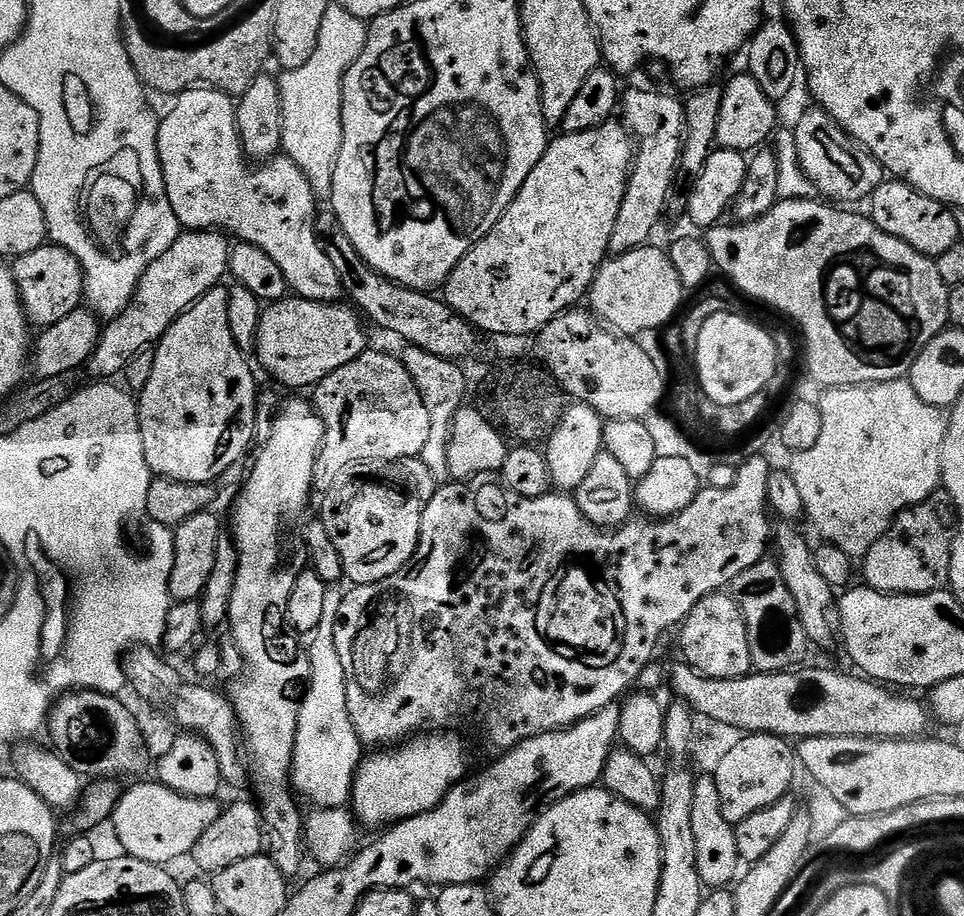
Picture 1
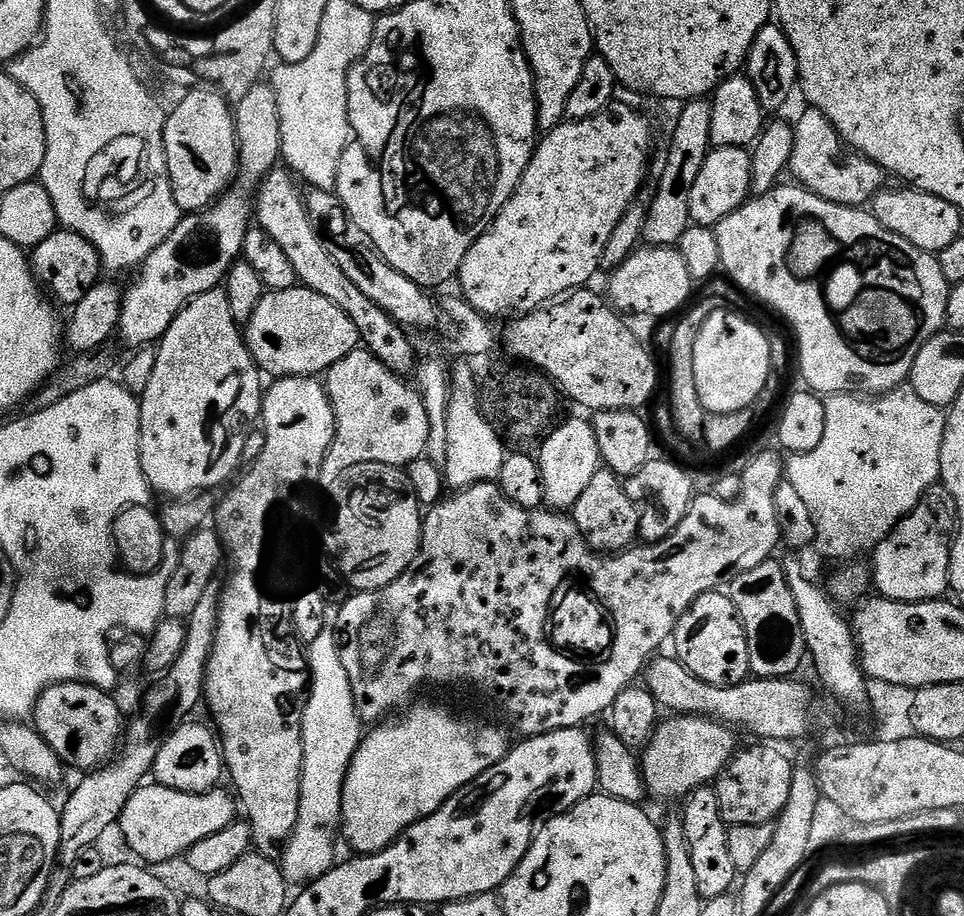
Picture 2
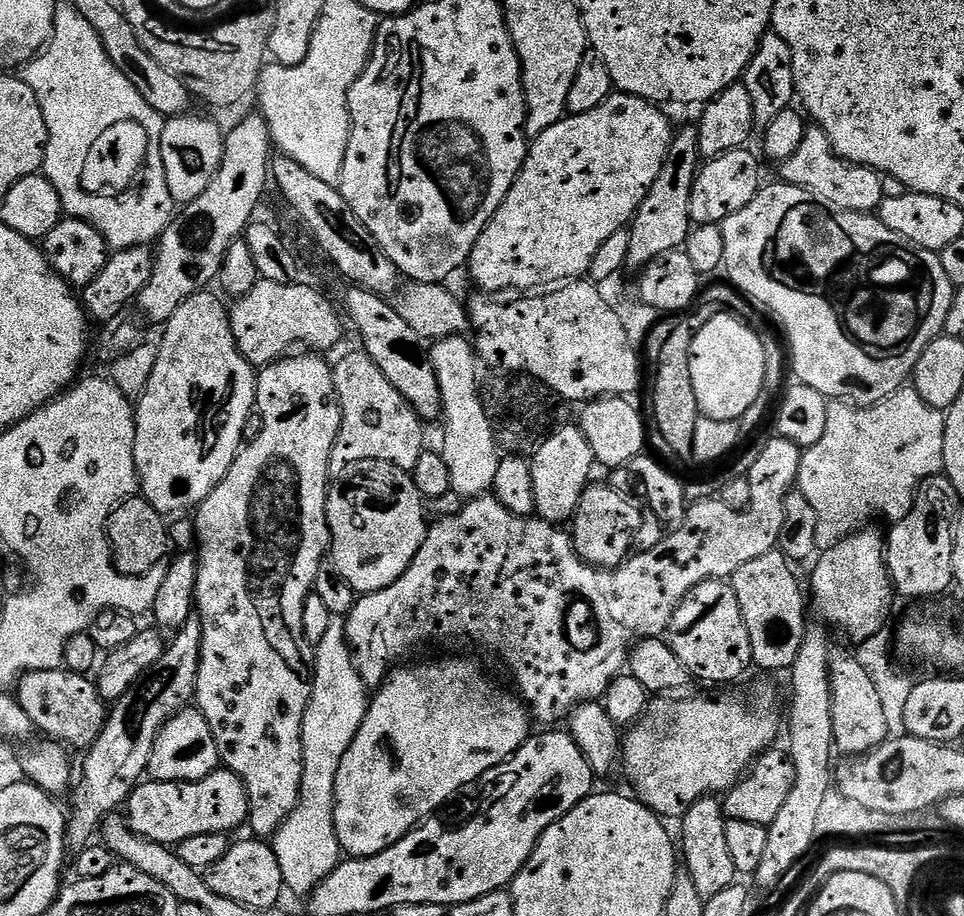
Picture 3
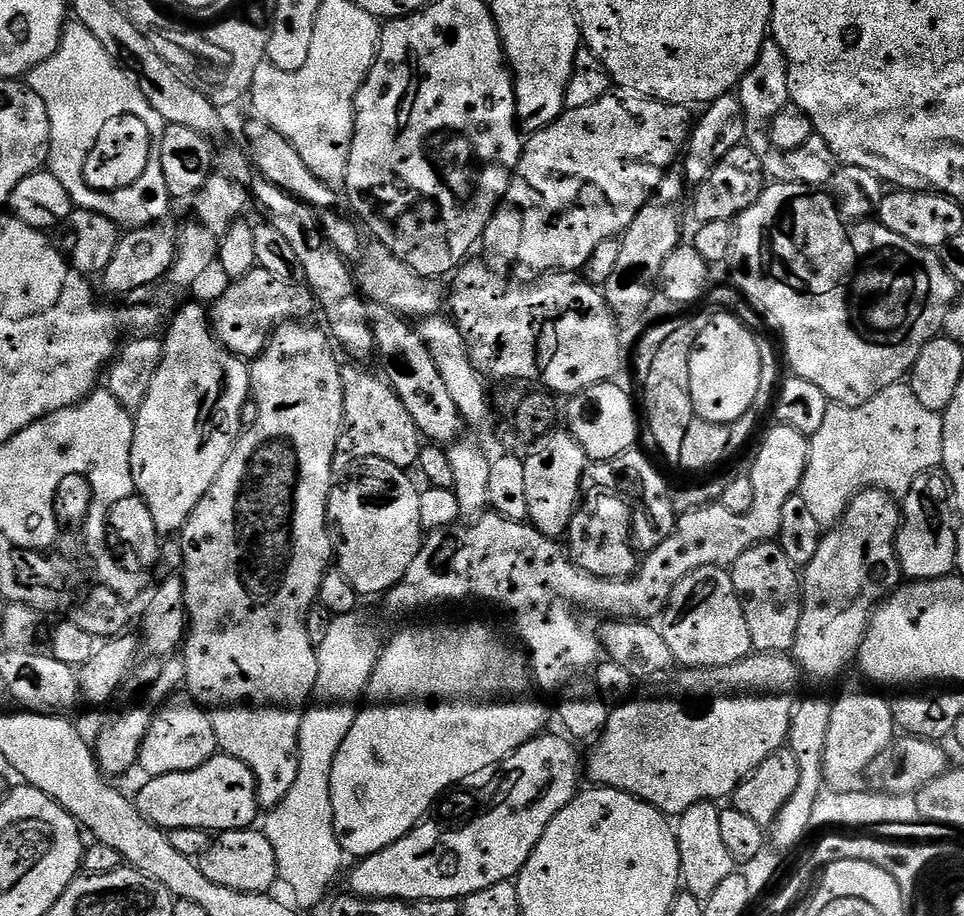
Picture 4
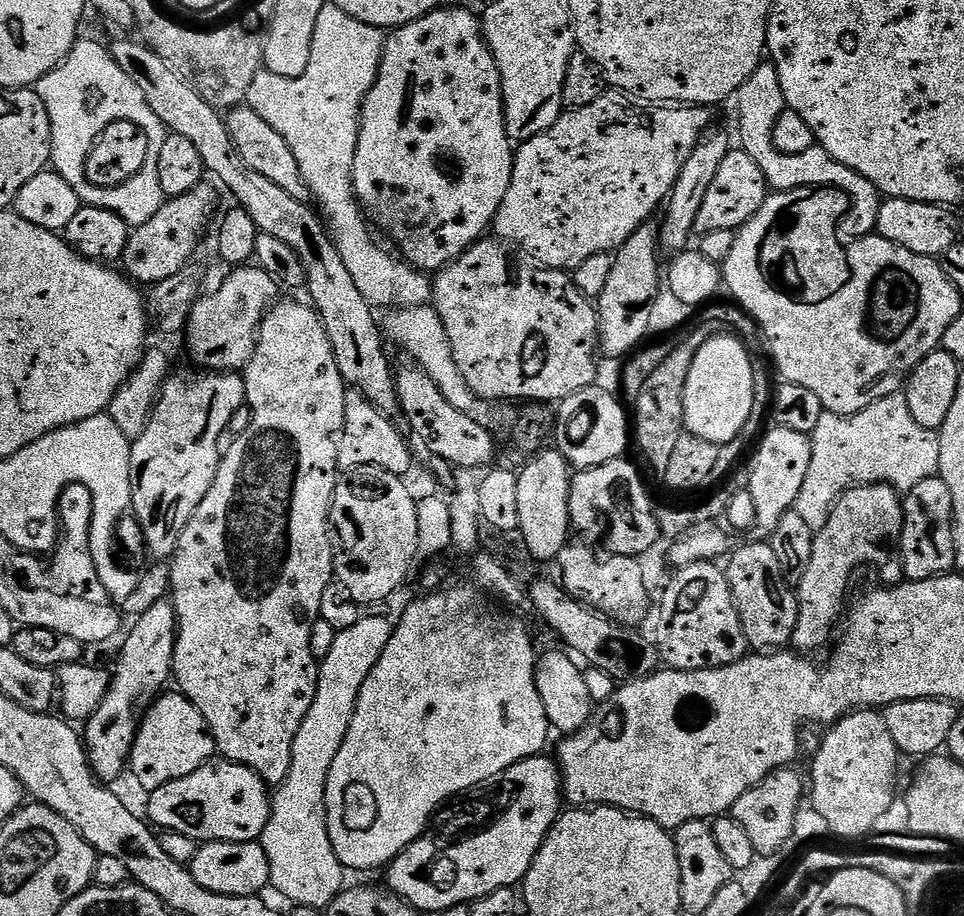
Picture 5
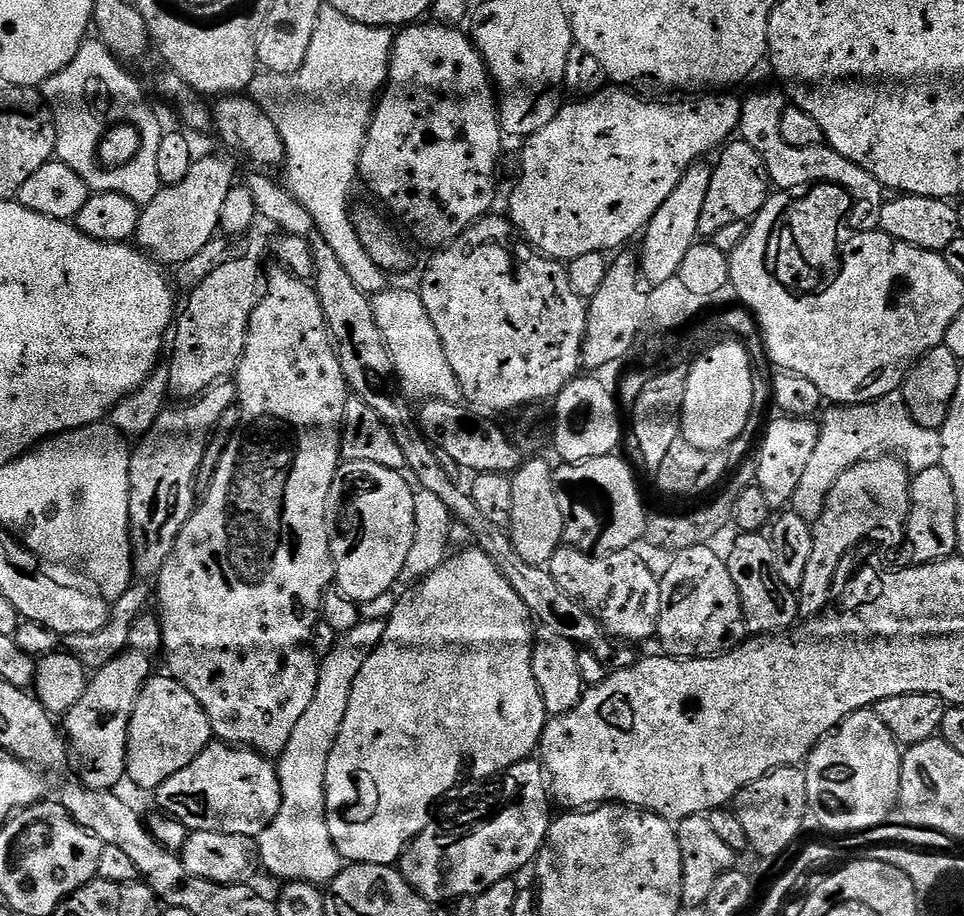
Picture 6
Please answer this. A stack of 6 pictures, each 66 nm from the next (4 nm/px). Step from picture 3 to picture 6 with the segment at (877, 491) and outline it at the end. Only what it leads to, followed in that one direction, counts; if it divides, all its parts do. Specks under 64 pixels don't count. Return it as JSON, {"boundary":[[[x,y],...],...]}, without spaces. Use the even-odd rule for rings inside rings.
{"boundary":[[[900,390],[886,394],[868,404],[849,404],[832,406],[823,413],[824,420],[820,424],[818,446],[814,446],[814,454],[810,463],[798,482],[798,490],[794,490],[791,511],[797,512],[802,519],[815,522],[820,519],[824,509],[824,499],[829,490],[838,482],[838,478],[855,464],[881,454],[891,454],[904,463],[909,473],[930,470],[940,464],[942,458],[942,438],[937,429],[926,429],[911,417],[910,410]]]}

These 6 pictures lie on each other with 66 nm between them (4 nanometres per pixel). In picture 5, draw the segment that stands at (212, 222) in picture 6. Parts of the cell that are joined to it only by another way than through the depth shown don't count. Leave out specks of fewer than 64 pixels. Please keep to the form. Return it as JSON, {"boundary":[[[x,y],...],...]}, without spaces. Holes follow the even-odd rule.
{"boundary":[[[202,182],[186,194],[165,199],[164,205],[158,210],[158,214],[154,214],[154,218],[131,229],[122,257],[122,268],[133,281],[141,285],[157,286],[193,263],[195,256],[192,255],[216,212],[217,185],[208,183]]]}

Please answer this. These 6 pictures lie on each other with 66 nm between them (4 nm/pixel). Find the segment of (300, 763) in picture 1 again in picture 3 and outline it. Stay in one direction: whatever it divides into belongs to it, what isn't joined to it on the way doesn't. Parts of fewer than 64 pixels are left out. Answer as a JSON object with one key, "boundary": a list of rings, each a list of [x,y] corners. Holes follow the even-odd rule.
{"boundary":[[[333,618],[330,630],[322,637],[322,642],[315,645],[316,660],[314,656],[314,675],[312,677],[312,697],[304,715],[304,729],[302,730],[302,786],[298,794],[298,806],[282,822],[270,843],[274,854],[278,858],[278,866],[282,866],[284,887],[289,893],[297,892],[301,898],[307,897],[323,882],[329,874],[341,863],[342,853],[340,843],[334,830],[334,782],[338,778],[338,766],[342,766],[342,754],[350,750],[350,742],[354,742],[354,734],[362,726],[364,716],[368,712],[370,703],[369,689],[365,688],[362,678],[352,661],[352,652],[348,642],[344,639],[344,620]]]}

